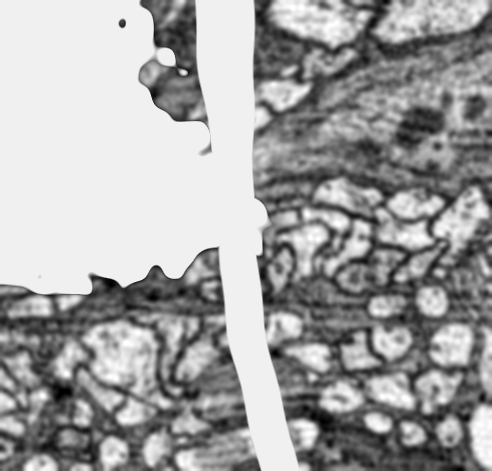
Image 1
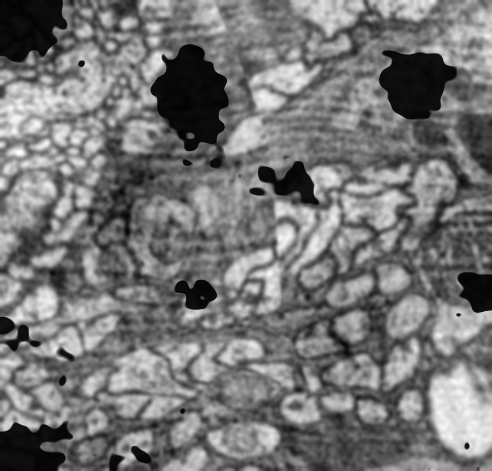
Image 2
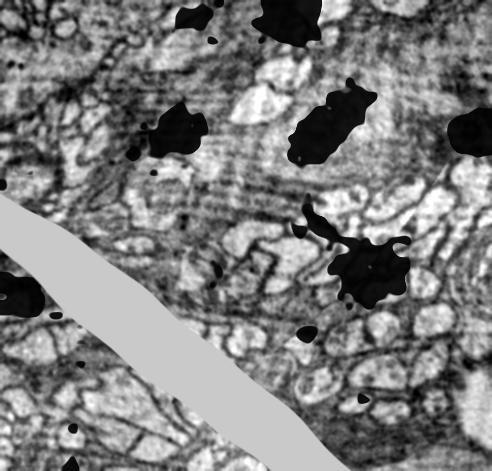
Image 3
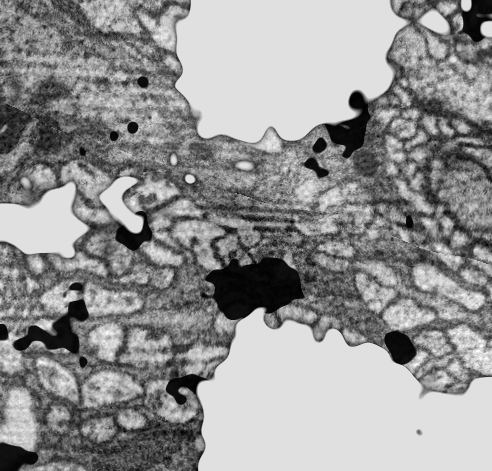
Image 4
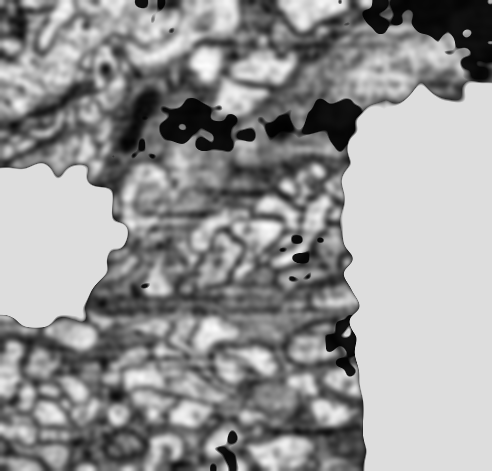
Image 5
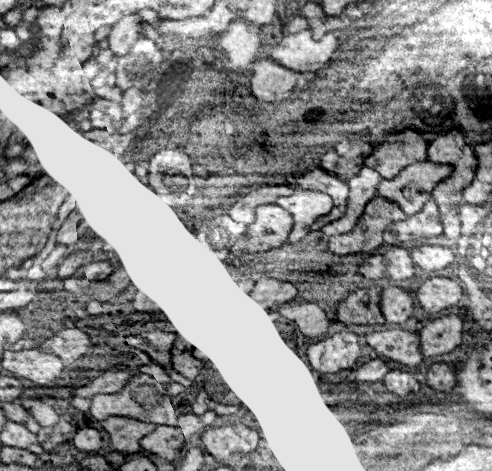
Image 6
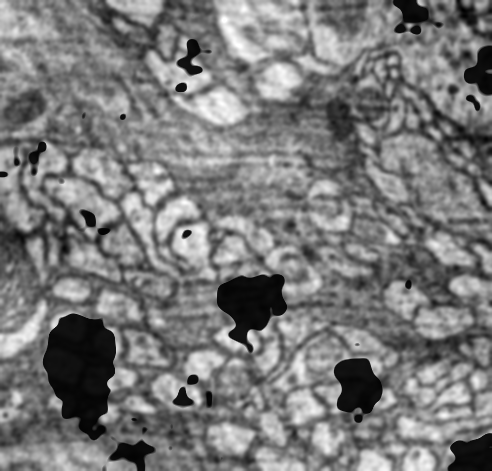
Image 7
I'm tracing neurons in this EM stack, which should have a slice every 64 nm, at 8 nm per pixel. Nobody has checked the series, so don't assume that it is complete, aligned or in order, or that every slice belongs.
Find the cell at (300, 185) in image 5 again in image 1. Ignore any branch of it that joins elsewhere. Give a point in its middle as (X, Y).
(342, 192)

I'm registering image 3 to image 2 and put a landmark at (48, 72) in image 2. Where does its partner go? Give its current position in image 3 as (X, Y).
(42, 28)

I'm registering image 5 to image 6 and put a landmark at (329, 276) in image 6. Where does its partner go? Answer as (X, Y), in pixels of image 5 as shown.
(279, 312)

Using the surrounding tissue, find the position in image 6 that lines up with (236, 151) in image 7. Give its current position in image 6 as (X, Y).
(264, 125)

